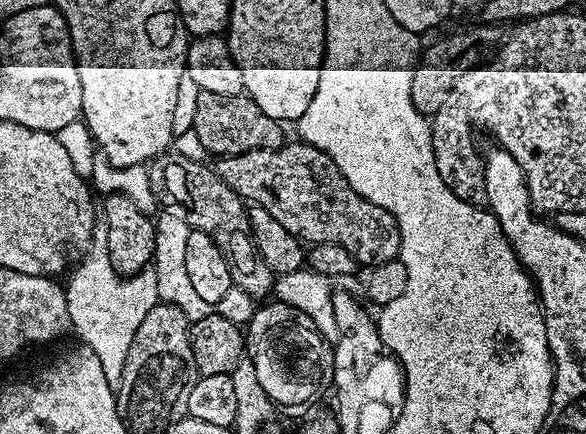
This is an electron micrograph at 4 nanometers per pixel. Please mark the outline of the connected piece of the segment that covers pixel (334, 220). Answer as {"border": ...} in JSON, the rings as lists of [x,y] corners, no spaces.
{"border":[[[286,143],[280,149],[256,149],[250,153],[241,153],[237,157],[227,157],[220,162],[219,174],[229,184],[236,196],[246,202],[262,205],[287,231],[309,243],[335,243],[347,251],[357,262],[366,261],[372,267],[379,263],[398,260],[401,251],[401,232],[398,221],[383,207],[365,201],[354,191],[352,184],[341,174],[339,167],[323,151],[314,145],[304,143]]]}

